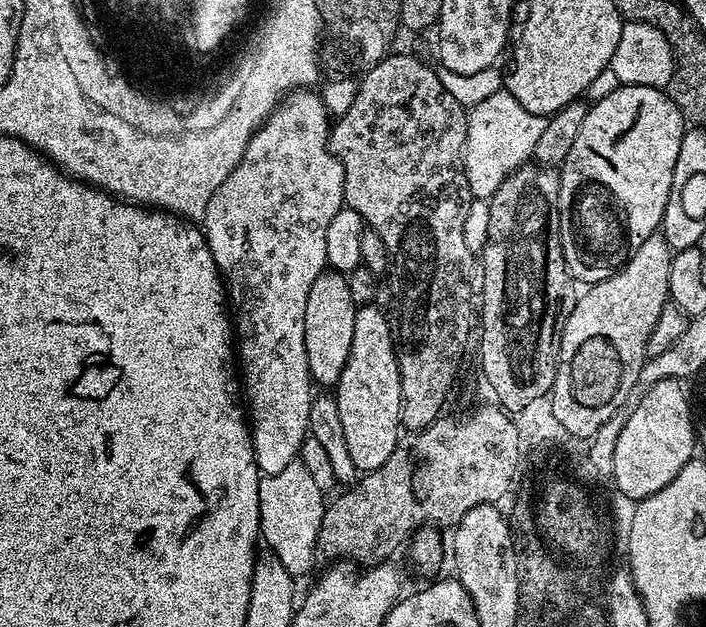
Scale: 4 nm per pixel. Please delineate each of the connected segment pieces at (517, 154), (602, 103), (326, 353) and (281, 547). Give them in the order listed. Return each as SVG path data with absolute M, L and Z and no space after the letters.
M506 90L491 94L485 101L469 107L467 114L462 171L473 197L477 201L488 202L508 175L517 172L533 159L532 151L534 146L538 146L538 138L542 138L546 120L518 106L514 94Z
M621 84L589 107L582 130L578 130L574 146L570 146L567 163L572 164L573 173L577 177L597 177L611 185L627 204L636 248L660 232L666 202L674 196L672 171L678 162L678 146L682 146L685 131L684 115L674 106L667 91Z
M326 270L314 278L314 286L310 286L310 298L306 298L306 358L310 366L310 374L317 385L334 386L346 366L346 358L350 358L350 344L354 342L354 318L357 304L350 296L348 277L340 271Z
M300 459L290 462L286 470L269 476L261 475L258 486L258 506L260 507L260 534L269 551L277 554L288 573L294 578L308 573L316 559L316 542L319 527L326 507L326 494L318 490L306 466Z

